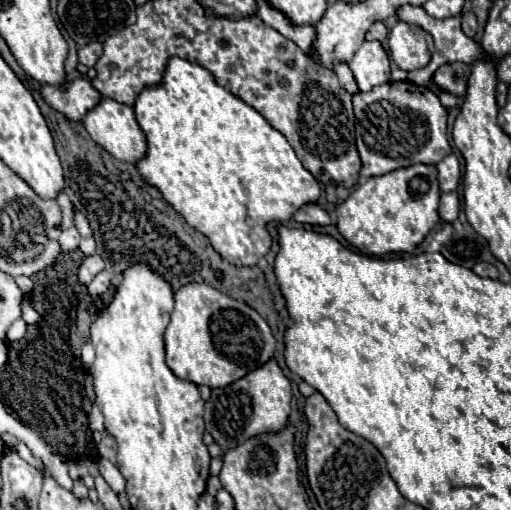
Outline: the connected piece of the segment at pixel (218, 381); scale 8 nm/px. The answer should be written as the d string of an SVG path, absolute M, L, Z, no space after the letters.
M189 282L175 292L175 308L165 330L167 366L191 382L223 388L249 370L265 364L275 350L275 338L267 322L245 302L201 282Z

